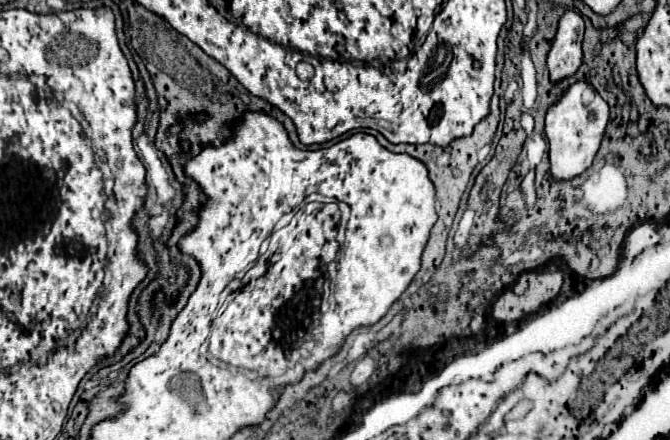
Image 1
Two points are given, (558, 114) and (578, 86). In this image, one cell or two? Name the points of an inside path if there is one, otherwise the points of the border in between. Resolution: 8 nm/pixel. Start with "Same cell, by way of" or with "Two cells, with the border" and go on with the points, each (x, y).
Same cell, by way of (571, 101)

